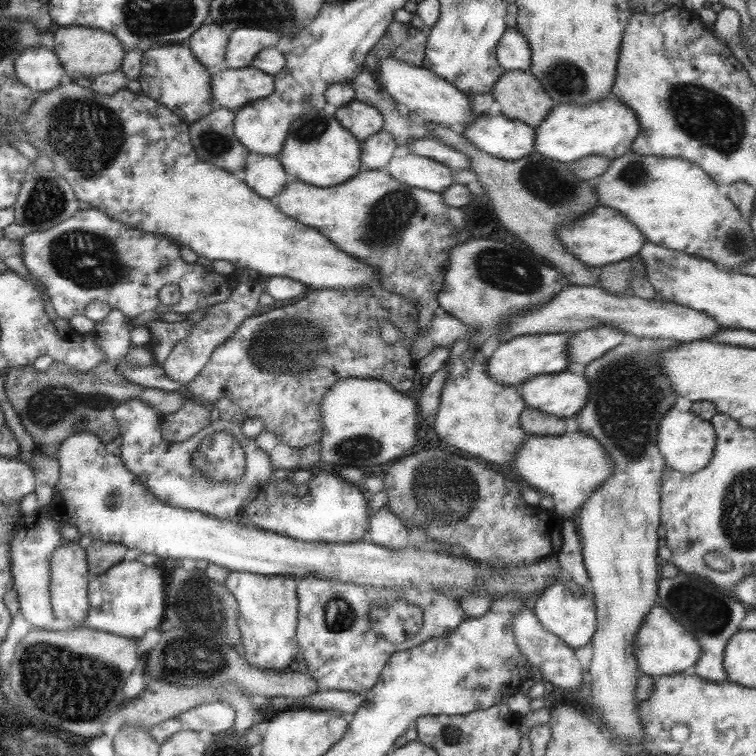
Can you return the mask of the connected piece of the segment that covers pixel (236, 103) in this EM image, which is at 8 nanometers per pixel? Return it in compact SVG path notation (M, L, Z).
M222 67L211 77L212 100L217 108L237 111L248 102L267 98L275 90L275 78L256 67Z

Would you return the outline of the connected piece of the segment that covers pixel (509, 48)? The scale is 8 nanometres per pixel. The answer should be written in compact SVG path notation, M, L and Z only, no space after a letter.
M507 28L496 47L498 64L504 71L528 71L531 65L531 48L517 28Z

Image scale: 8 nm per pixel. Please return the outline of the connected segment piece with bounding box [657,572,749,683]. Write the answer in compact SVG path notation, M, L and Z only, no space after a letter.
M680 572L674 578L664 578L658 582L657 600L658 604L666 608L676 620L680 620L686 629L695 634L696 640L699 640L701 657L690 672L705 681L726 682L724 649L729 638L739 631L740 623L747 615L749 607L738 601L732 591L720 589L696 574L684 572Z

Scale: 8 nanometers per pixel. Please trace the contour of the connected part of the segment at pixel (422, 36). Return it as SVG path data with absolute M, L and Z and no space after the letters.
M393 21L366 55L363 66L368 68L373 78L377 78L379 62L387 58L400 59L402 62L422 67L429 29L416 29L410 23Z

